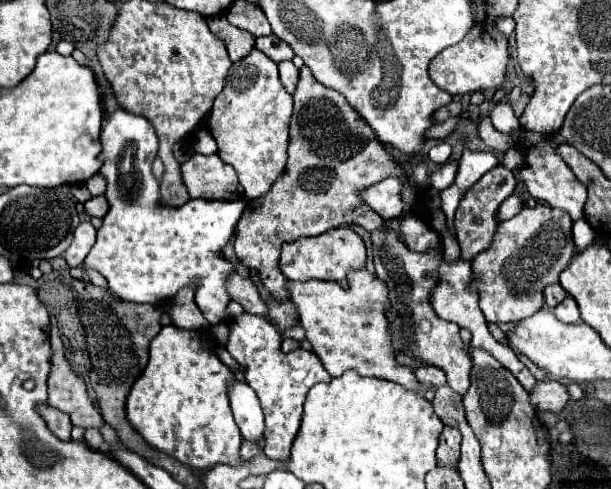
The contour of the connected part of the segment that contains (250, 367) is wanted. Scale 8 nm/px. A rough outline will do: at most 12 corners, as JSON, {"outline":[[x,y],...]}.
{"outline":[[262,316],[230,322],[226,350],[266,416],[264,454],[288,462],[304,398],[330,374],[280,350]]}

